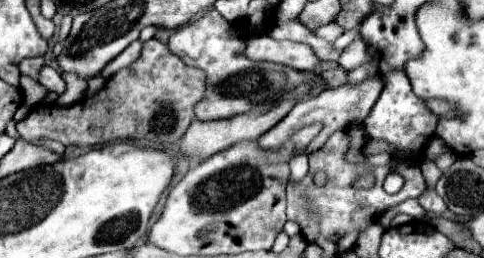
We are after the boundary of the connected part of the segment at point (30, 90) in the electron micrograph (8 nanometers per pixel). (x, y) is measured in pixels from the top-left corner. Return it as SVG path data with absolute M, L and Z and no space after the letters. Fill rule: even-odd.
M20 76L19 88L21 88L24 97L24 104L29 107L37 105L47 96L46 88L28 76Z

